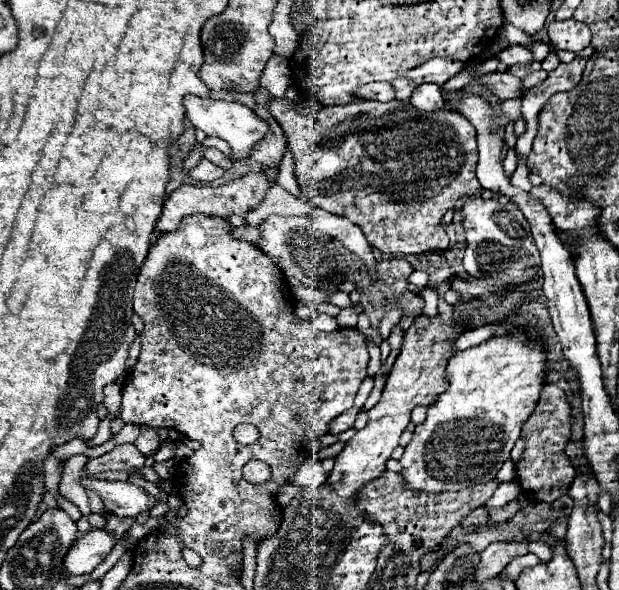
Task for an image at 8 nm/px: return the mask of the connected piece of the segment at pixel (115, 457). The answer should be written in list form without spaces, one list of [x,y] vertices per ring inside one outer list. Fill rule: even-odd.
[[[122,444],[122,446],[114,446],[112,452],[100,456],[100,458],[90,458],[86,464],[86,470],[90,474],[98,474],[98,472],[106,472],[106,470],[136,470],[144,466],[144,454],[140,454],[140,450],[134,444]]]

